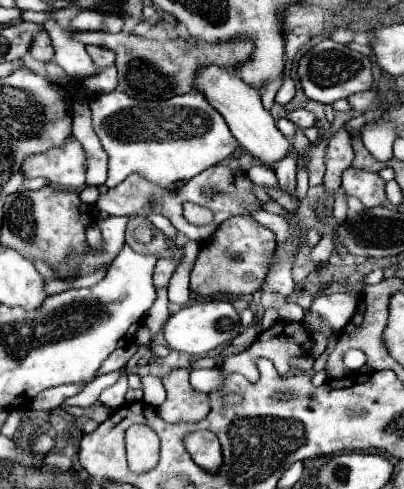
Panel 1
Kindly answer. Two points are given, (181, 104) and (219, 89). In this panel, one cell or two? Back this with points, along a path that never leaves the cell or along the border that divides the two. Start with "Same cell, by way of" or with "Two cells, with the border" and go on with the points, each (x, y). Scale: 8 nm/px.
Two cells, with the border (194, 91), (200, 92), (206, 98), (206, 101), (222, 115), (232, 135), (249, 153)

